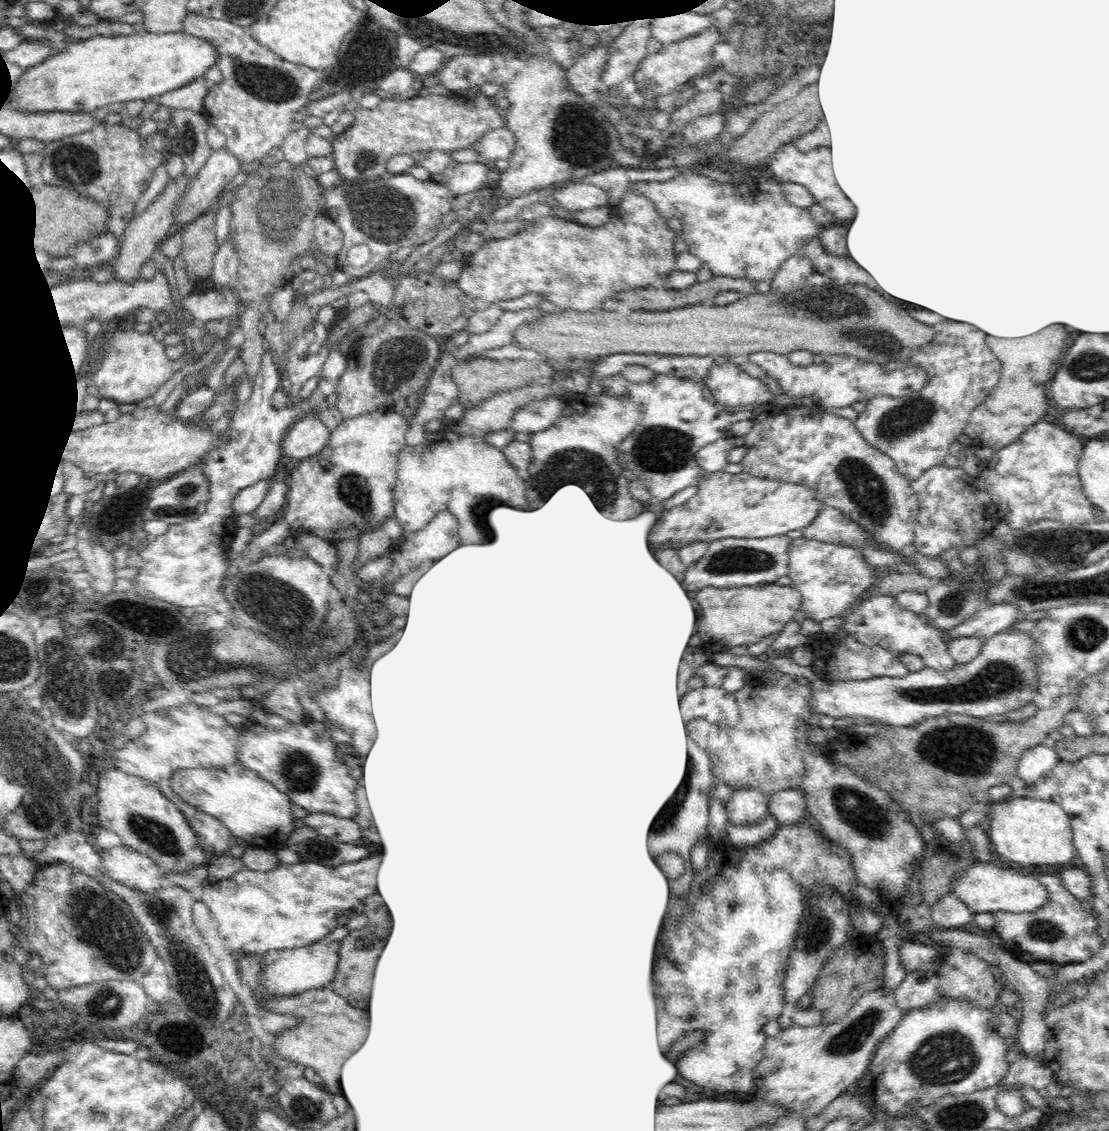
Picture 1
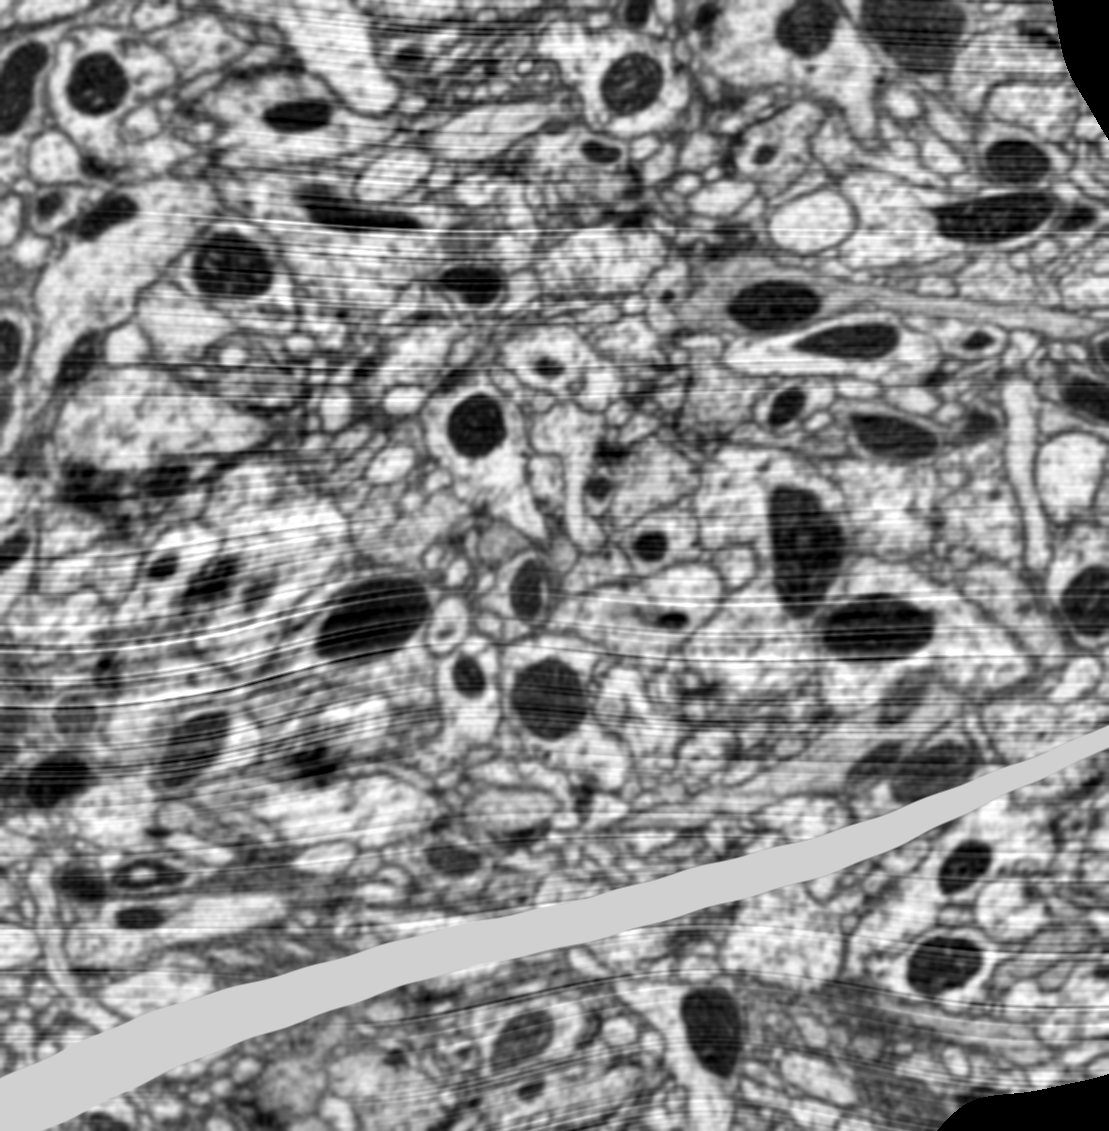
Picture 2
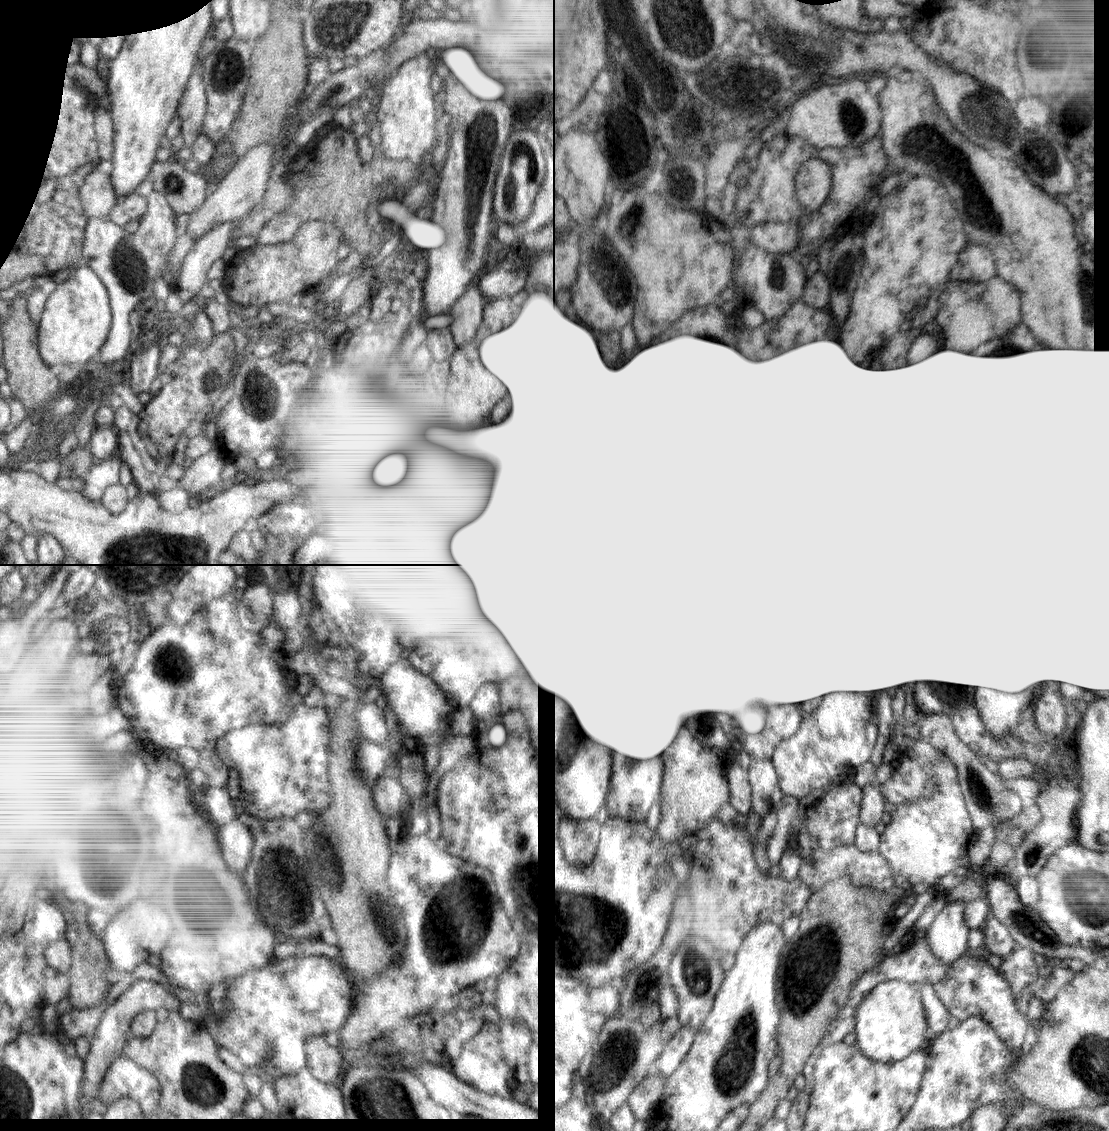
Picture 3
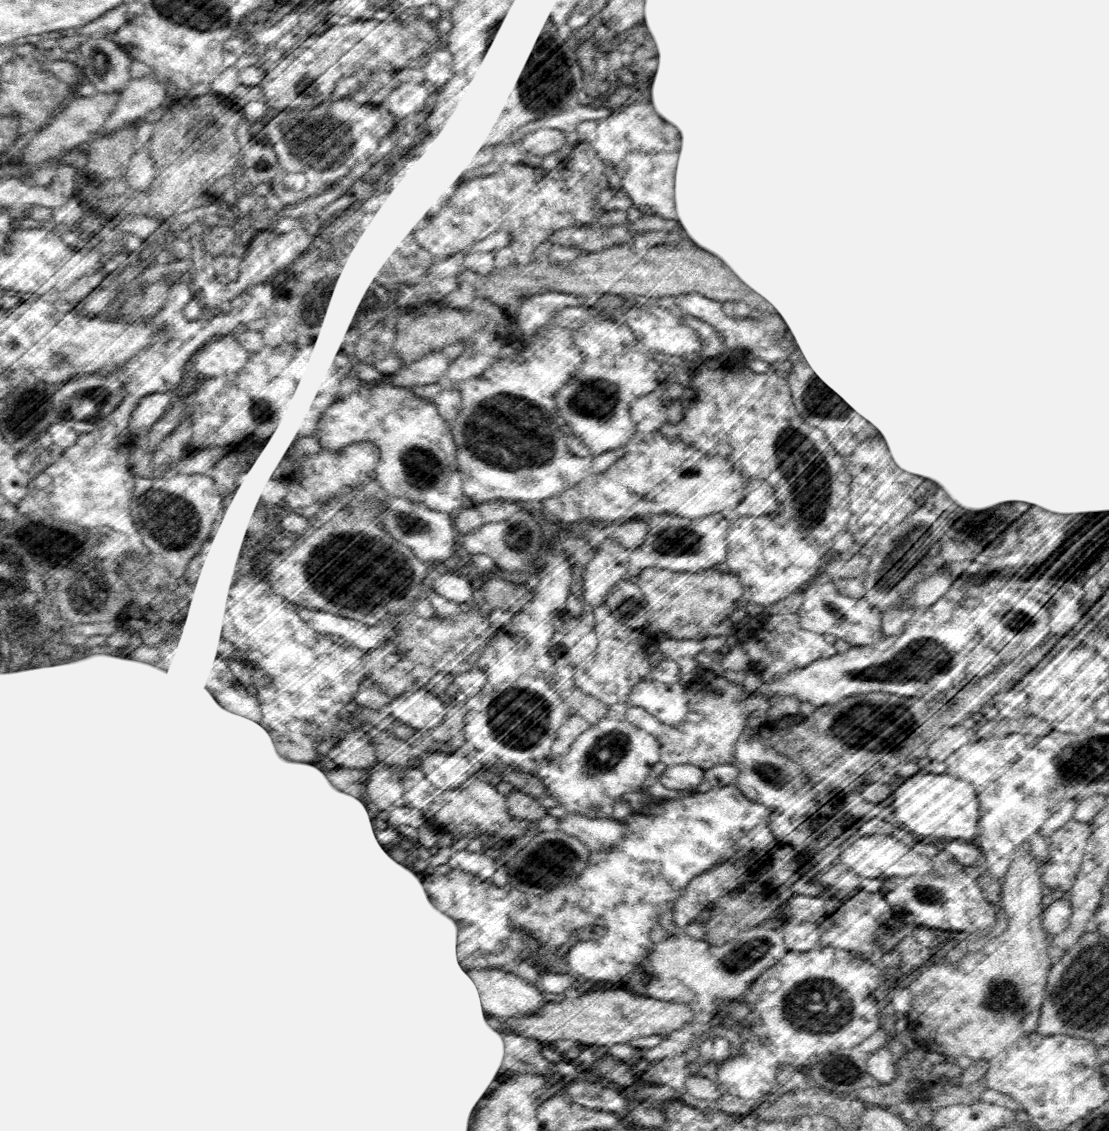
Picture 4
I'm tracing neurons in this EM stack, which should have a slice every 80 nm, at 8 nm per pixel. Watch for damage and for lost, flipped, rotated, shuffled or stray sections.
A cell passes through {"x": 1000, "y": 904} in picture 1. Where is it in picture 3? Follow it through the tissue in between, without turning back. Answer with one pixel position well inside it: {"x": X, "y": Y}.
{"x": 949, "y": 931}

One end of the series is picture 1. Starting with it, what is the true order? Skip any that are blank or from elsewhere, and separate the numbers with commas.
1, 4, 2, 3

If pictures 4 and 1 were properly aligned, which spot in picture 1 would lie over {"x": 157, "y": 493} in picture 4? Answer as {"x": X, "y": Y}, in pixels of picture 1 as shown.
{"x": 259, "y": 580}

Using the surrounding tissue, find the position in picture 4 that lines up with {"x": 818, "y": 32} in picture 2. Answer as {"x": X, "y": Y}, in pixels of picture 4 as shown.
{"x": 1014, "y": 998}

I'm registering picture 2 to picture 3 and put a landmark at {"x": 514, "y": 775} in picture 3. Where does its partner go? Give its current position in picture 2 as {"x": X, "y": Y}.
{"x": 718, "y": 642}

